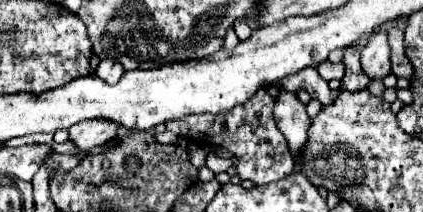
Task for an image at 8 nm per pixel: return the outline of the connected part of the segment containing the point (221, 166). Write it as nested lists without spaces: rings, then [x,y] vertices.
[[[209,154],[207,156],[207,166],[217,174],[217,172],[227,172],[229,168],[233,168],[233,166],[237,166],[237,160],[239,158],[231,158],[231,160],[225,160],[225,158],[219,158],[219,156],[215,156],[215,154]]]

